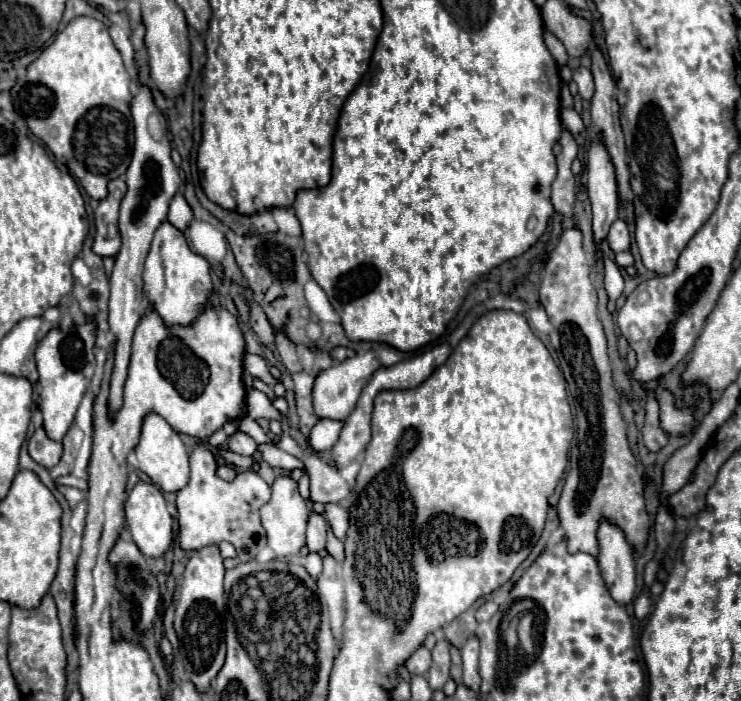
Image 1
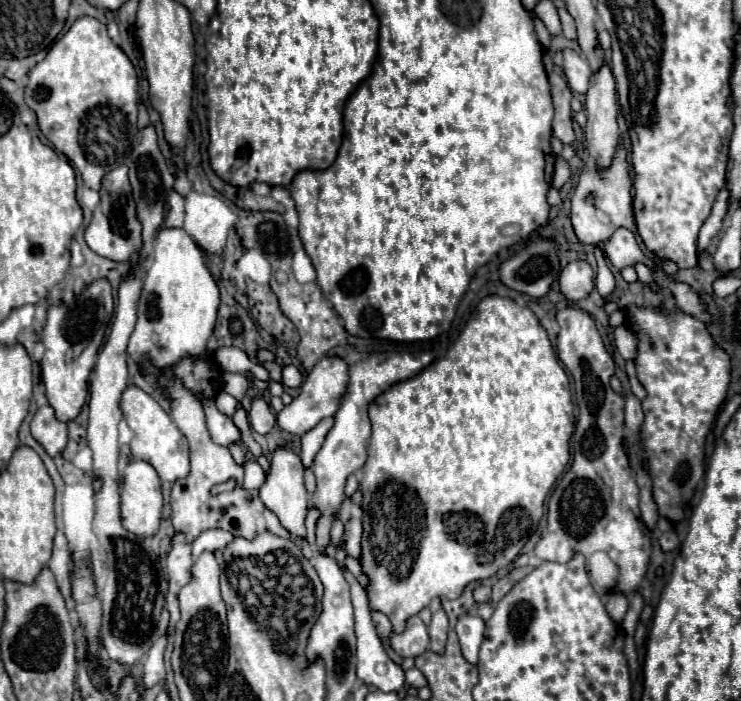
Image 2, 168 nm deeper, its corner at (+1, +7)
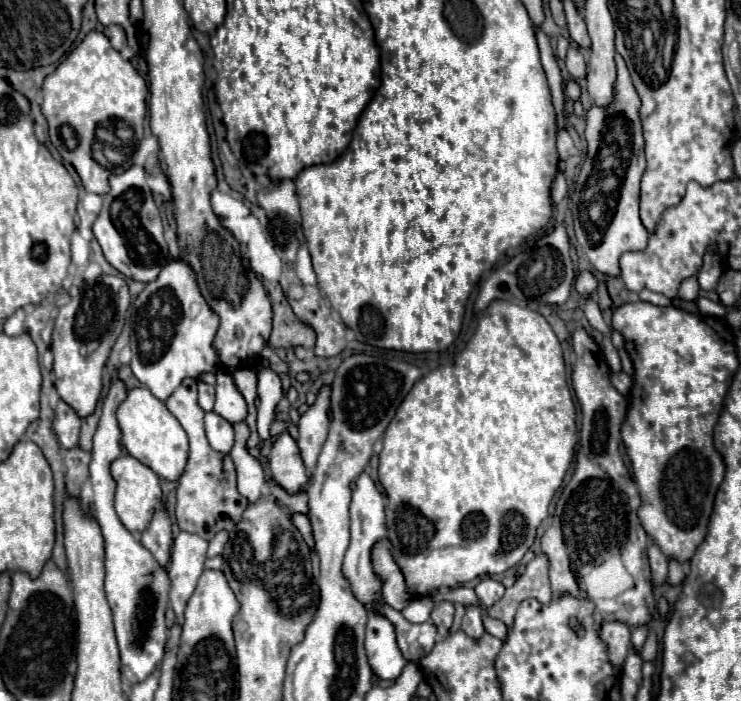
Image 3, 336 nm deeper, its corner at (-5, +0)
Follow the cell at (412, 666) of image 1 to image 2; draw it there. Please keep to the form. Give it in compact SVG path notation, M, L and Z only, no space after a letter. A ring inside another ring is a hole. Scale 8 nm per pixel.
M410 617L404 633L392 633L390 635L392 649L402 657L420 657L430 643L426 625L420 621L420 617Z

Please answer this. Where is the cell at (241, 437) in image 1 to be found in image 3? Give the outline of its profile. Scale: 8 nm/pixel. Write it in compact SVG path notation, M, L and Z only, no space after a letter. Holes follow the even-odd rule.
M208 412L206 414L206 438L214 450L228 454L234 446L234 428L222 416Z

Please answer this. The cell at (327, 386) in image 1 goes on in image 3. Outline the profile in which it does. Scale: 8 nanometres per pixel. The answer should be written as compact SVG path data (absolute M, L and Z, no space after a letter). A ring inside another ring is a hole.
M324 386L318 394L318 400L314 406L308 408L306 414L302 414L300 422L298 422L298 448L302 454L302 462L306 468L314 468L316 466L316 458L322 450L322 444L326 440L326 432L330 426L328 420L328 408L330 408L330 400L326 400L326 396L330 394L330 388Z

